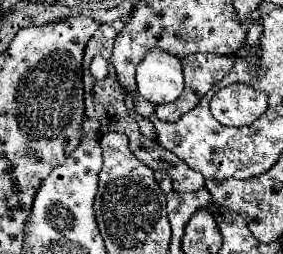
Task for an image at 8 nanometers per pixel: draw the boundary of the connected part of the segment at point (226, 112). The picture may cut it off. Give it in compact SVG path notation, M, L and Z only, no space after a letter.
M235 83L211 99L211 113L223 125L251 125L267 109L267 95L249 85Z

